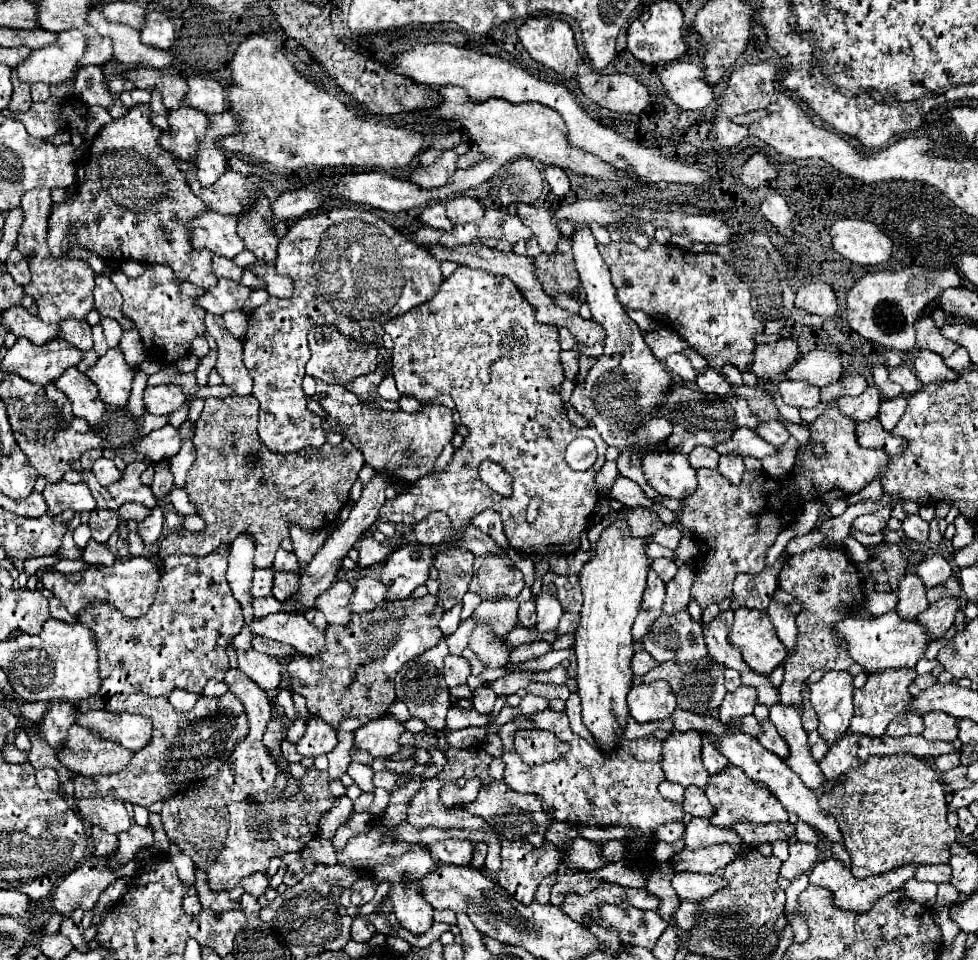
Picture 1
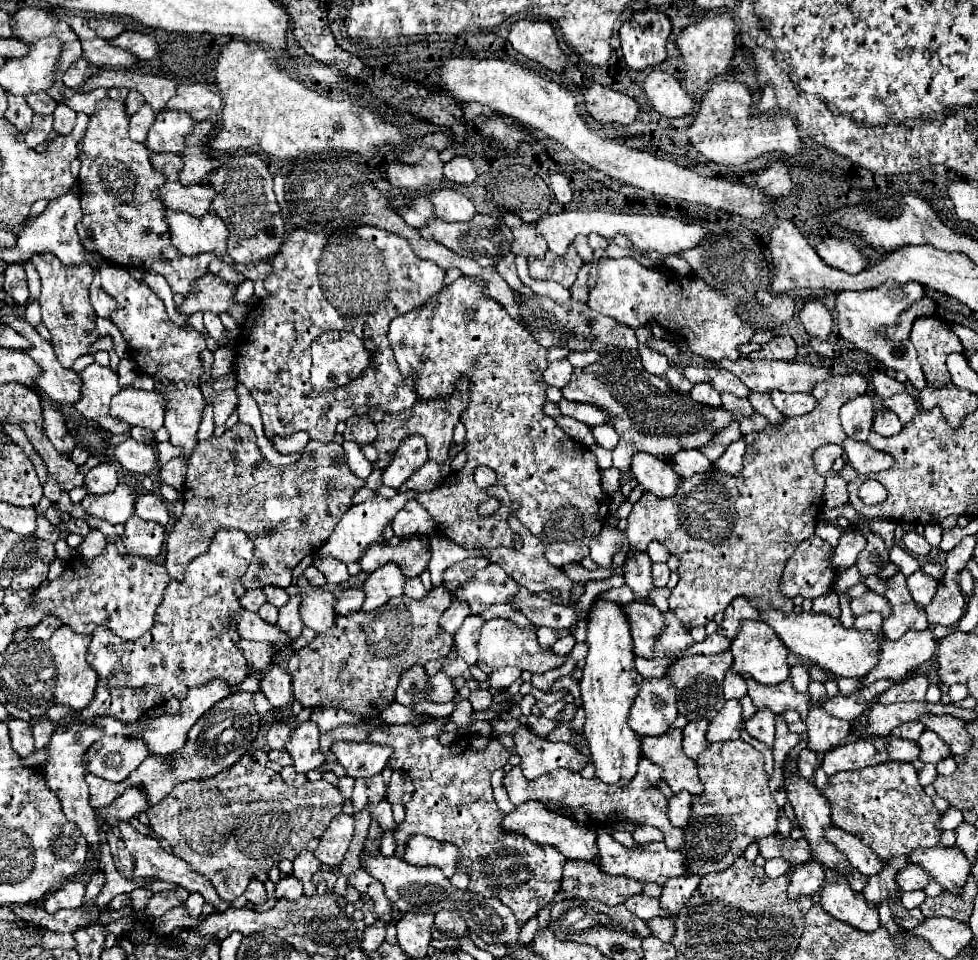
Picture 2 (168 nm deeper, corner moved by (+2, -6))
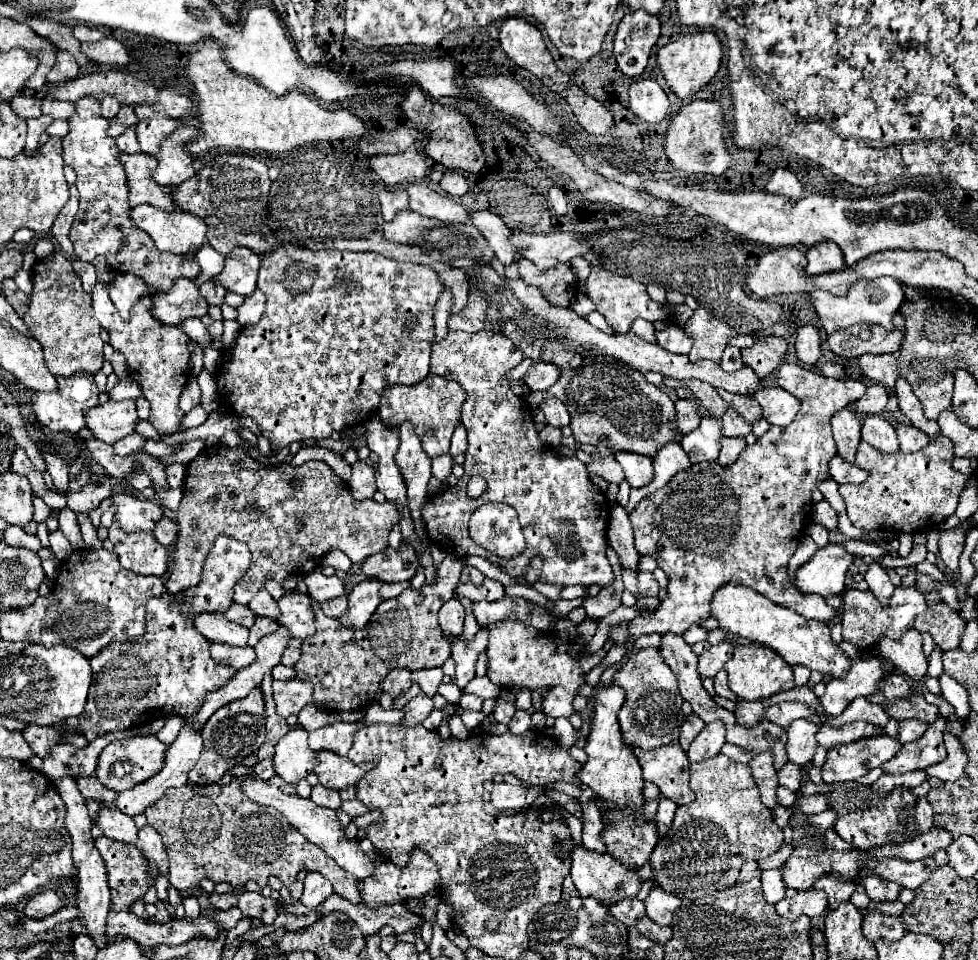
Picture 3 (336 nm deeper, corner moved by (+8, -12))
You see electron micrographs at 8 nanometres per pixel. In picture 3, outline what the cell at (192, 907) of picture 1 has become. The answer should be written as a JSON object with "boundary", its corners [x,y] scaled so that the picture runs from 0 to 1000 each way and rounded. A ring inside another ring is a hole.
{"boundary":[[[193,933],[193,935],[189,935],[187,938],[187,946],[189,946],[189,956],[191,958],[199,958],[199,956],[203,956],[203,940],[201,940],[201,935],[199,933]]]}

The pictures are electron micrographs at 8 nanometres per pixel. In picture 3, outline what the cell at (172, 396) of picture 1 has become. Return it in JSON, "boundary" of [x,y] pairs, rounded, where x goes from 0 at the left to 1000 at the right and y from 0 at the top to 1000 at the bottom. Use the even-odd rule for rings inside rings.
{"boundary":[[[109,417],[103,423],[95,423],[87,429],[87,440],[93,452],[109,463],[116,463],[118,458],[124,458],[126,454],[132,454],[138,450],[140,440],[140,427],[136,417]]]}

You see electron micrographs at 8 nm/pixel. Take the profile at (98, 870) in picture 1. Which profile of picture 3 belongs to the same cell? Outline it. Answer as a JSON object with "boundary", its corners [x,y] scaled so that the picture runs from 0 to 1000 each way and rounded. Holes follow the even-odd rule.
{"boundary":[[[44,927],[44,929],[38,929],[30,935],[24,950],[30,956],[42,958],[46,954],[52,954],[52,952],[60,950],[62,946],[64,946],[64,935],[56,927]]]}

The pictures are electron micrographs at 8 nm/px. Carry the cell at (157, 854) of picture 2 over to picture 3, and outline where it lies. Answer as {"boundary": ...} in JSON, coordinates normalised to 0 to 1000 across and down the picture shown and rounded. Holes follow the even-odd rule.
{"boundary":[[[105,840],[99,846],[97,858],[105,865],[109,873],[128,877],[128,879],[138,879],[140,877],[140,860],[134,850],[126,848],[120,840]]]}

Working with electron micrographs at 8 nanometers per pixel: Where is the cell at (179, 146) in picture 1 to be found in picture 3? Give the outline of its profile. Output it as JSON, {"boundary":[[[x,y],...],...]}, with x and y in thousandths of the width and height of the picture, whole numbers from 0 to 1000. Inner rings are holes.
{"boundary":[[[161,119],[156,123],[144,125],[140,129],[140,133],[138,133],[144,158],[148,158],[152,163],[161,163],[165,146],[171,144],[179,133],[181,133],[181,127],[177,123],[167,121],[167,119]]]}

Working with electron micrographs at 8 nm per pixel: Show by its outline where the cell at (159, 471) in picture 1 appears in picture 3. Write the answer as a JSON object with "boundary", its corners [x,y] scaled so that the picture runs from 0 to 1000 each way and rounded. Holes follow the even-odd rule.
{"boundary":[[[173,483],[171,485],[171,502],[175,508],[185,508],[189,498],[189,485],[187,483]]]}

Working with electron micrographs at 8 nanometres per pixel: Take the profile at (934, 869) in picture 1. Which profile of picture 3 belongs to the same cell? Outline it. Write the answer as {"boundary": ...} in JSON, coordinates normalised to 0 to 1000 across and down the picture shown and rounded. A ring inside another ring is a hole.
{"boundary":[[[884,910],[884,913],[878,913],[874,917],[874,921],[880,921],[887,929],[887,933],[891,938],[899,938],[899,940],[907,940],[907,938],[917,938],[919,933],[919,927],[921,923],[919,921],[911,921],[907,917],[903,917],[901,913],[897,910]]]}

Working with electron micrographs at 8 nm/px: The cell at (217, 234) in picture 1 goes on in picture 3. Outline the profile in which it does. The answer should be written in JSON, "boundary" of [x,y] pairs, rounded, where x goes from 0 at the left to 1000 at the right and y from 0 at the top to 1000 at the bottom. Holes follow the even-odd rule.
{"boundary":[[[144,213],[138,215],[132,225],[136,235],[150,242],[158,256],[167,263],[189,265],[193,258],[206,258],[210,252],[212,233],[208,233],[203,225],[191,223],[187,219],[169,221],[152,213]]]}

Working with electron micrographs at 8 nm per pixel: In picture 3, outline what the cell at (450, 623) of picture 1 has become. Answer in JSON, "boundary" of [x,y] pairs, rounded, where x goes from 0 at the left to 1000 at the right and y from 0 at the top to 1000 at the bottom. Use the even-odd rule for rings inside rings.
{"boundary":[[[461,623],[459,627],[453,629],[453,633],[449,638],[451,656],[457,656],[457,658],[463,658],[465,663],[469,663],[473,658],[473,646],[475,646],[475,633],[467,623]]]}

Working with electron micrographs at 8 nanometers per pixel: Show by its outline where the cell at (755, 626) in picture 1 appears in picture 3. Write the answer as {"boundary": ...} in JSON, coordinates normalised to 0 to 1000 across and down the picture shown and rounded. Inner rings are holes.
{"boundary":[[[752,673],[749,685],[741,692],[741,698],[745,700],[745,717],[754,723],[758,729],[780,729],[786,727],[799,719],[809,719],[813,715],[811,698],[809,694],[786,675],[780,673]]]}

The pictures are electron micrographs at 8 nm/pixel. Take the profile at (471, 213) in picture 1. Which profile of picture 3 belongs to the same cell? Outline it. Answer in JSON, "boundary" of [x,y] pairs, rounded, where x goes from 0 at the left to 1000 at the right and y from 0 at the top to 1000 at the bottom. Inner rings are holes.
{"boundary":[[[418,192],[414,198],[418,202],[418,219],[459,233],[478,231],[478,219],[471,213],[459,204],[447,202],[437,192]]]}

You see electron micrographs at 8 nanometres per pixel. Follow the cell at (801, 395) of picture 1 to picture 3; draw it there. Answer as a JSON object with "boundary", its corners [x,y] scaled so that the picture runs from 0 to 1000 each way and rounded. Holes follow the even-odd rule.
{"boundary":[[[794,402],[776,404],[772,408],[772,417],[780,427],[780,435],[788,444],[807,444],[817,429],[817,417],[813,417],[813,413]]]}

